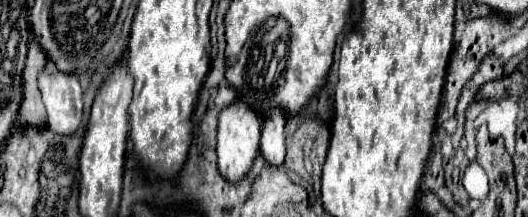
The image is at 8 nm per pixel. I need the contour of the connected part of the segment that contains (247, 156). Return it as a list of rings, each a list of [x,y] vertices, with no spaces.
[[[233,102],[231,106],[223,108],[219,116],[219,134],[217,134],[217,156],[219,156],[219,172],[229,182],[239,182],[251,170],[257,154],[259,154],[259,138],[261,138],[263,120],[243,106],[243,102]]]

